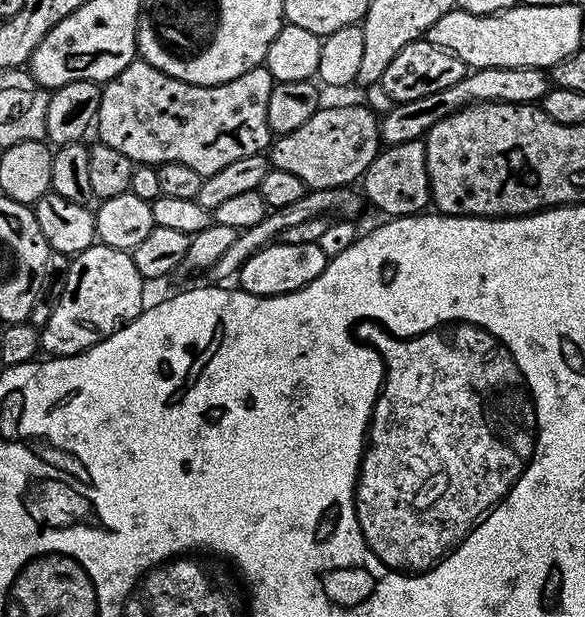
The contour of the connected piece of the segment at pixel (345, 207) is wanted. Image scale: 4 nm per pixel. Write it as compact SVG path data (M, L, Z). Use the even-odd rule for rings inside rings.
M350 186L345 187L326 187L320 191L309 189L305 193L305 197L301 197L297 201L292 201L286 209L277 209L276 211L268 210L267 214L261 217L261 221L257 221L257 225L249 225L249 229L238 232L233 241L233 245L229 245L217 263L211 267L209 272L210 278L215 281L227 281L227 278L238 276L241 265L249 257L253 257L253 253L259 251L261 247L266 247L268 243L274 242L278 235L284 231L289 225L301 225L304 221L309 221L313 217L322 215L330 216L330 211L336 211L336 216L342 217L344 220L351 221L359 215L365 208L364 200L361 198L358 190L352 189Z

